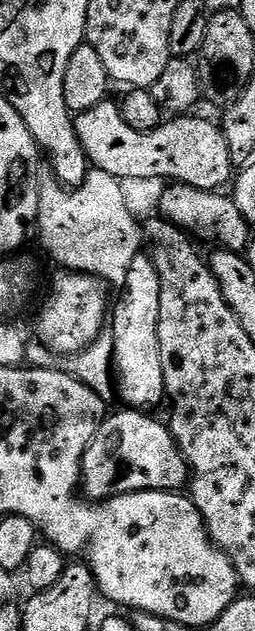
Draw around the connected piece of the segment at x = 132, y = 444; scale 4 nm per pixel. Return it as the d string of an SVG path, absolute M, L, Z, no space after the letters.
M120 408L117 414L112 414L108 419L101 421L96 428L96 434L84 453L80 465L80 486L83 497L89 500L107 500L119 494L142 492L143 490L171 490L181 489L180 485L187 483L190 478L188 462L180 445L172 435L171 429L164 426L156 418L151 418L151 413L140 408Z

